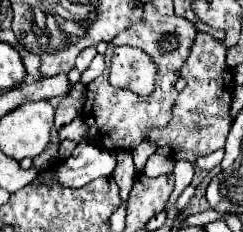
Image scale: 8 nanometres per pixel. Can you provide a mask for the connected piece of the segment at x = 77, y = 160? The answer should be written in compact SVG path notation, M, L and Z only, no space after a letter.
M91 142L77 144L73 154L57 168L53 178L63 186L81 188L83 184L99 178L99 176L113 176L117 168L117 158L113 152L95 146Z

